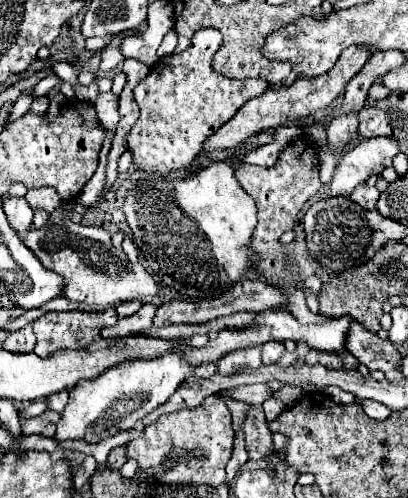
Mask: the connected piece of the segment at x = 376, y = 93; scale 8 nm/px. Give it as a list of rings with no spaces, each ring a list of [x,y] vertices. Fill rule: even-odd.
[[[377,82],[377,84],[373,84],[371,90],[369,90],[369,96],[367,96],[365,106],[367,106],[367,108],[369,108],[369,106],[375,106],[375,102],[379,102],[379,100],[383,100],[383,98],[387,98],[387,96],[389,96],[389,92]]]

